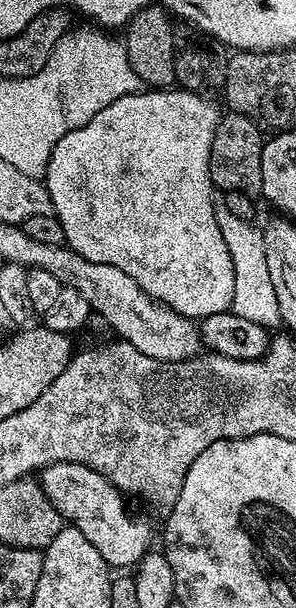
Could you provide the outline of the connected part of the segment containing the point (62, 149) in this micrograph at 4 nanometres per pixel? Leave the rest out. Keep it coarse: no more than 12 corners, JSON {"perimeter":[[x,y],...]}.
{"perimeter":[[208,94],[57,142],[67,246],[194,321],[233,306]]}

